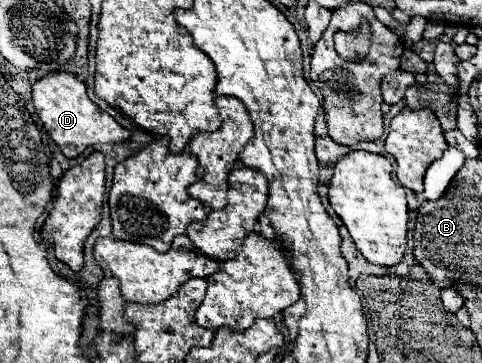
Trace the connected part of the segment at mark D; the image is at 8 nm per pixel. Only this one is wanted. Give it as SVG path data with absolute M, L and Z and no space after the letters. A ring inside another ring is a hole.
M54 72L32 84L32 102L44 124L44 130L60 146L62 154L68 158L80 156L88 146L98 142L122 142L128 140L130 132L124 130L108 112L100 110L86 92L84 82L80 82L70 72Z

